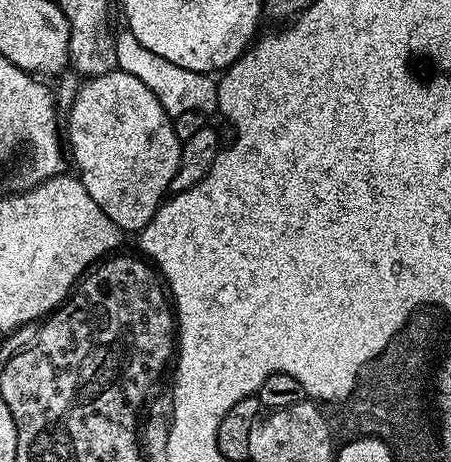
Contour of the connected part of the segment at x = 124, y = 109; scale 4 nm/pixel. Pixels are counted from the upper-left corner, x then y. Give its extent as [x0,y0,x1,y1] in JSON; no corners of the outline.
[68,68,182,232]

